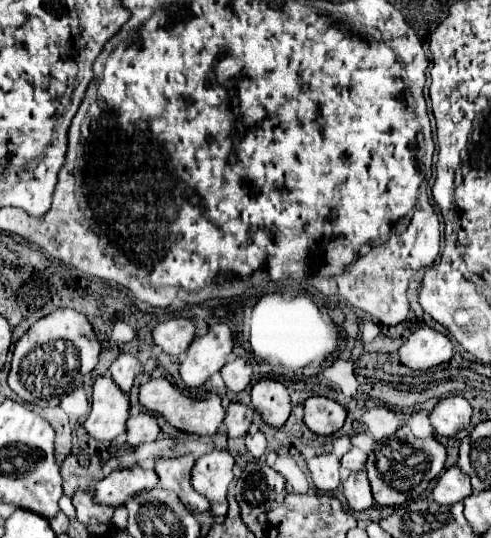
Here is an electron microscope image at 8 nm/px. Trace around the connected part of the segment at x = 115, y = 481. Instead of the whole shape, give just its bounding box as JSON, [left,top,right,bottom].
[95,468,157,506]

